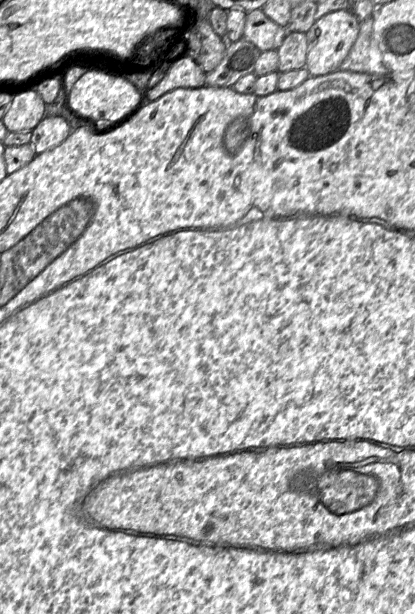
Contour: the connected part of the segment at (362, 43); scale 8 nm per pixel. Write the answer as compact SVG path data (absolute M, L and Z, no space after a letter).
M372 17L360 23L357 39L341 63L339 70L376 75L389 73L383 66L374 45Z

